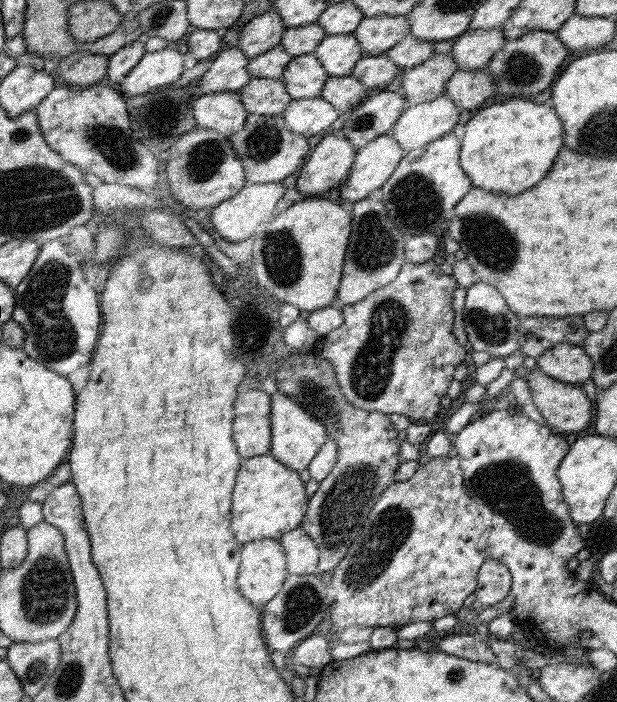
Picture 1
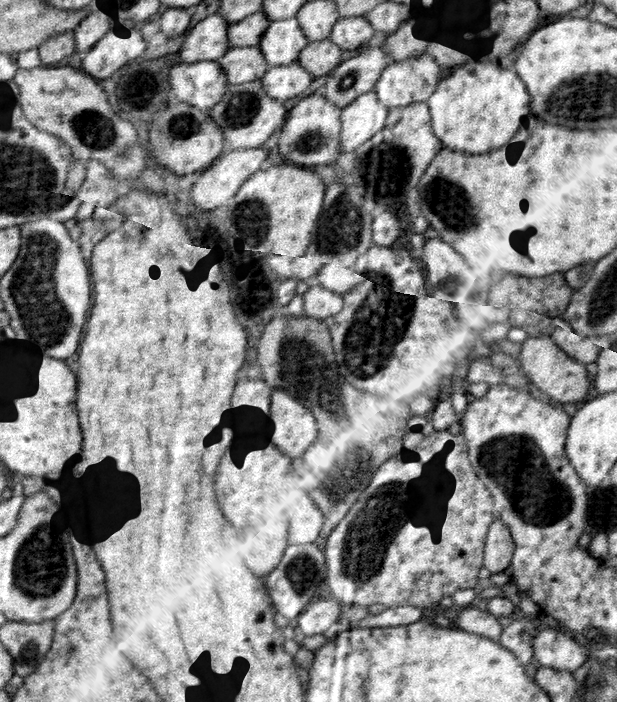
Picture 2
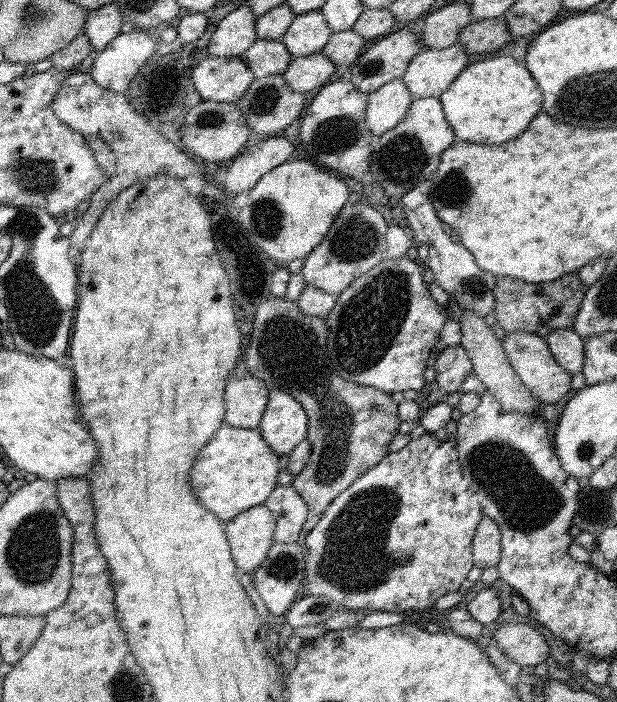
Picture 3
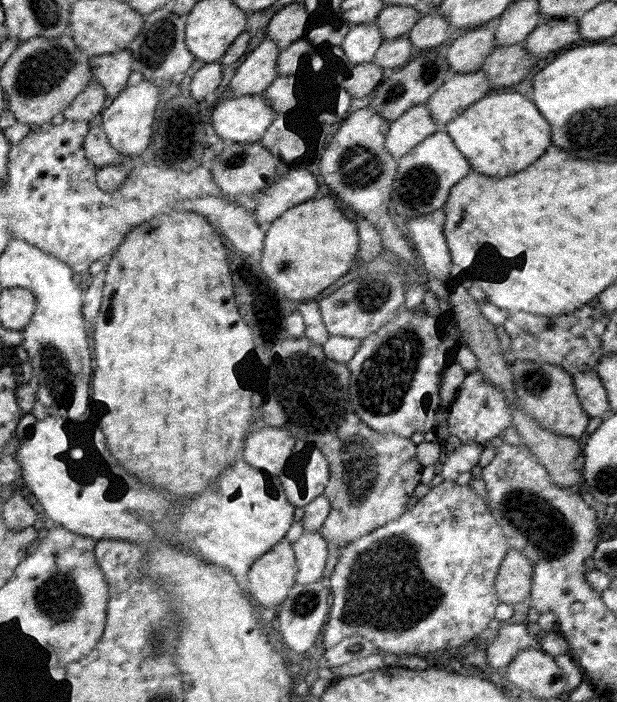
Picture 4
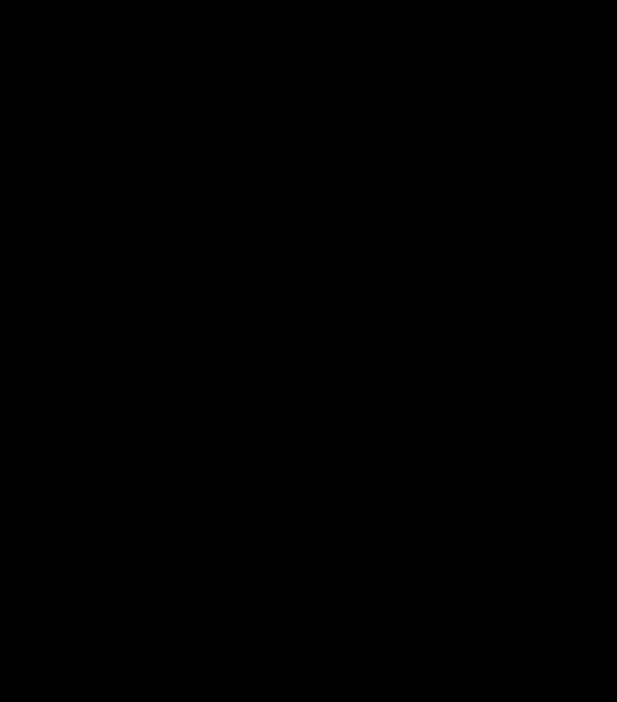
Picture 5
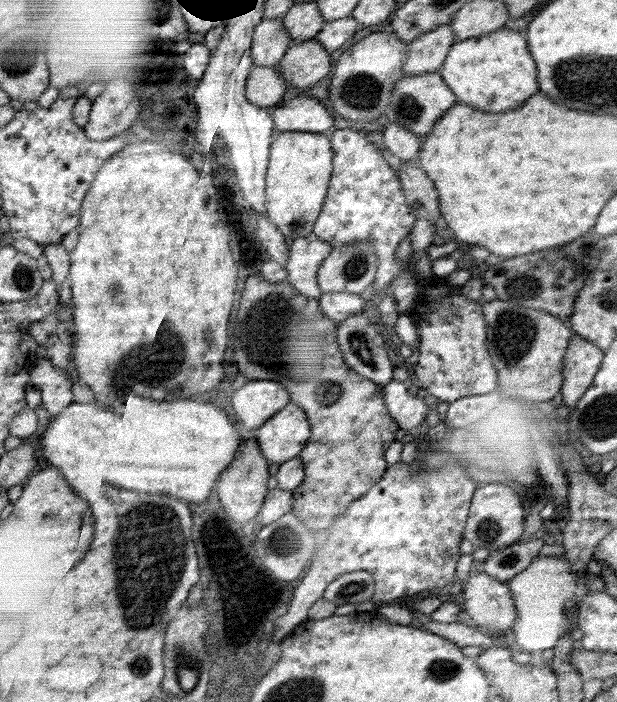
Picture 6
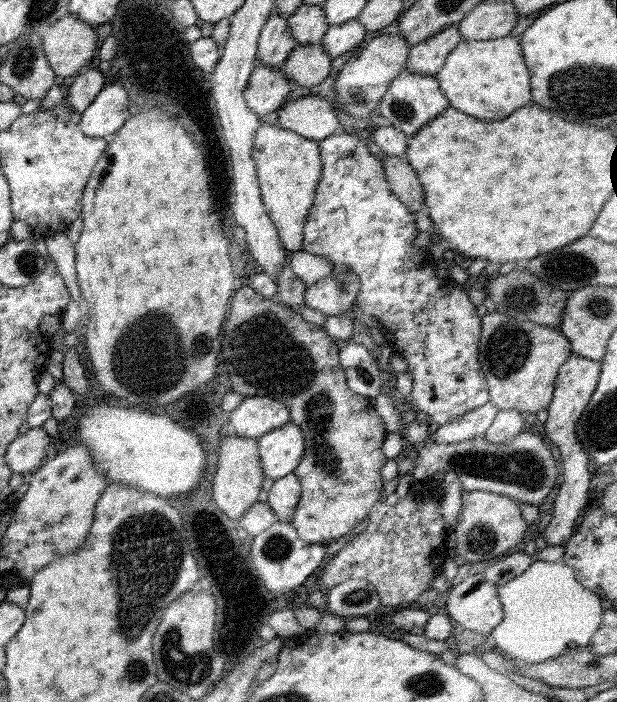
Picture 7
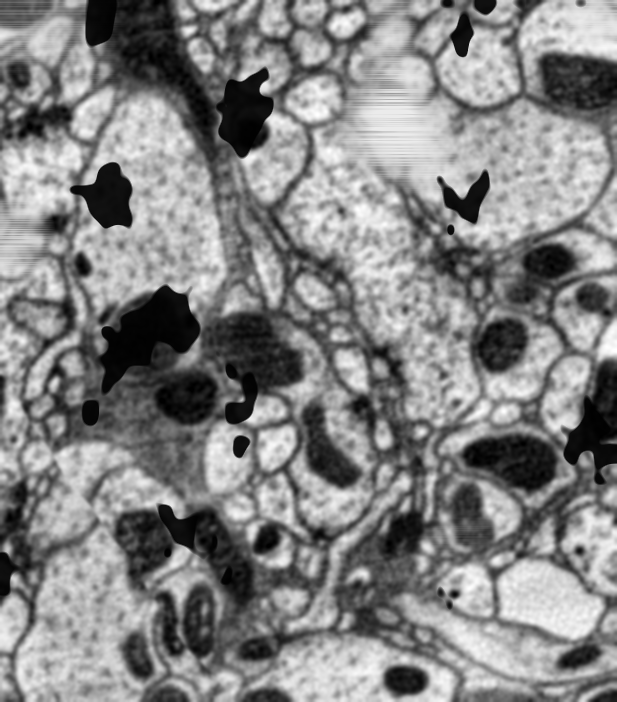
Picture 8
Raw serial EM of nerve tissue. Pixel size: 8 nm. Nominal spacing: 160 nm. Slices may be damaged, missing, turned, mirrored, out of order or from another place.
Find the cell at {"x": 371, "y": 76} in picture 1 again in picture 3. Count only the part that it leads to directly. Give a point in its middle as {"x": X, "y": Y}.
{"x": 373, "y": 23}

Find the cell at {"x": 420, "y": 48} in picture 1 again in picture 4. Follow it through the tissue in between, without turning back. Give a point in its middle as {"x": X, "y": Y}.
{"x": 433, "y": 31}

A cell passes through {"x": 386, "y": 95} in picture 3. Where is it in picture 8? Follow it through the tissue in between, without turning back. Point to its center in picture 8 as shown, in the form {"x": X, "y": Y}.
{"x": 432, "y": 35}

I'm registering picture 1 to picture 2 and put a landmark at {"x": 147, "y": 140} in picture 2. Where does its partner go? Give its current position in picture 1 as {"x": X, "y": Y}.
{"x": 177, "y": 166}

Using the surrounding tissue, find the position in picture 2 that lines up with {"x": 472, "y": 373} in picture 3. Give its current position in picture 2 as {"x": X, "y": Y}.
{"x": 487, "y": 372}

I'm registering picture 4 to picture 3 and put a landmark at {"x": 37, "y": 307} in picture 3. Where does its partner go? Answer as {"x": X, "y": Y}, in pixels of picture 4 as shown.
{"x": 55, "y": 358}

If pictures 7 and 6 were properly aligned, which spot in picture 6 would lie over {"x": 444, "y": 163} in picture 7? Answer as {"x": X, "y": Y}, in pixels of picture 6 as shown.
{"x": 449, "y": 151}

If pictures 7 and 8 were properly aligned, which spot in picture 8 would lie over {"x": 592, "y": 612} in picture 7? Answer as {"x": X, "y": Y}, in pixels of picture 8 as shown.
{"x": 586, "y": 605}

